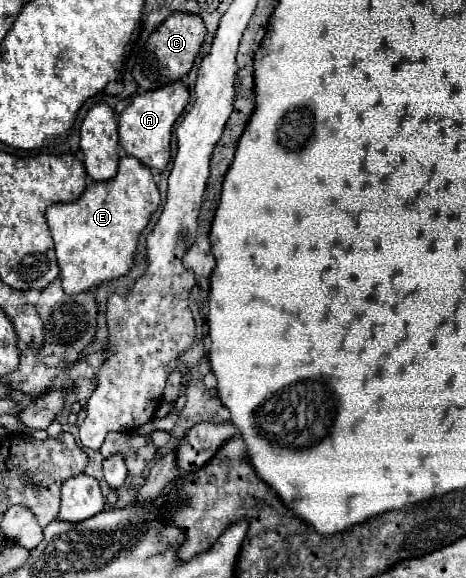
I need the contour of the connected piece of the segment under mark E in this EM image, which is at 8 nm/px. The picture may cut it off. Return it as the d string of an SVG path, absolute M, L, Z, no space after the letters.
M121 156L119 170L111 180L91 182L75 202L49 206L45 218L55 242L65 292L79 294L123 276L133 264L137 238L157 210L159 200L151 170L131 156Z

